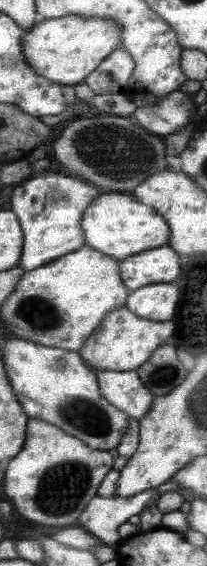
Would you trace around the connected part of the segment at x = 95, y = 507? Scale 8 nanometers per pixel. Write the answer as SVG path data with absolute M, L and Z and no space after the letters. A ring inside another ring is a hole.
M151 489L132 498L103 498L96 496L81 515L78 525L98 538L102 544L118 549L122 542L119 527L132 516L140 515L148 506L156 505L160 492Z

